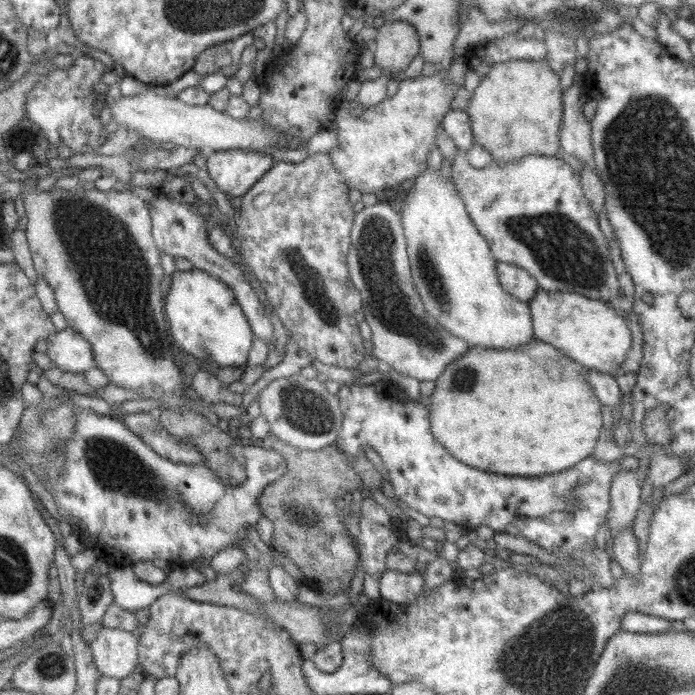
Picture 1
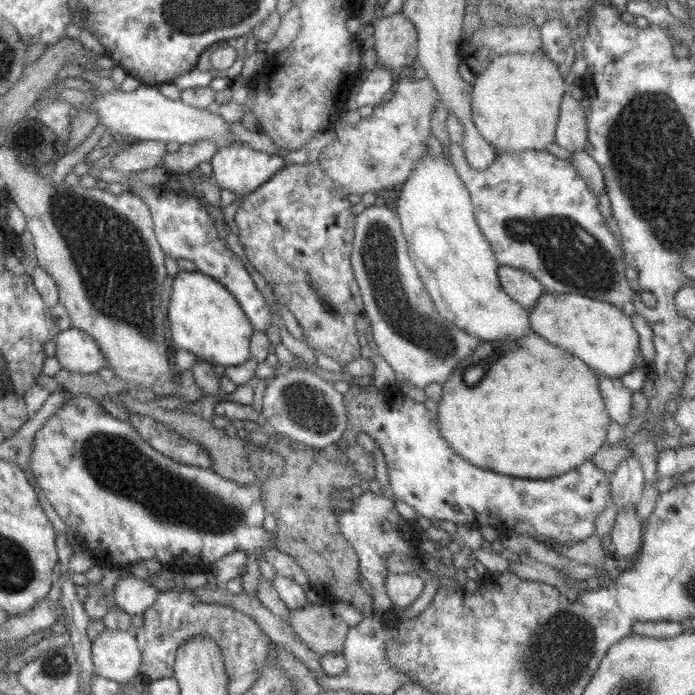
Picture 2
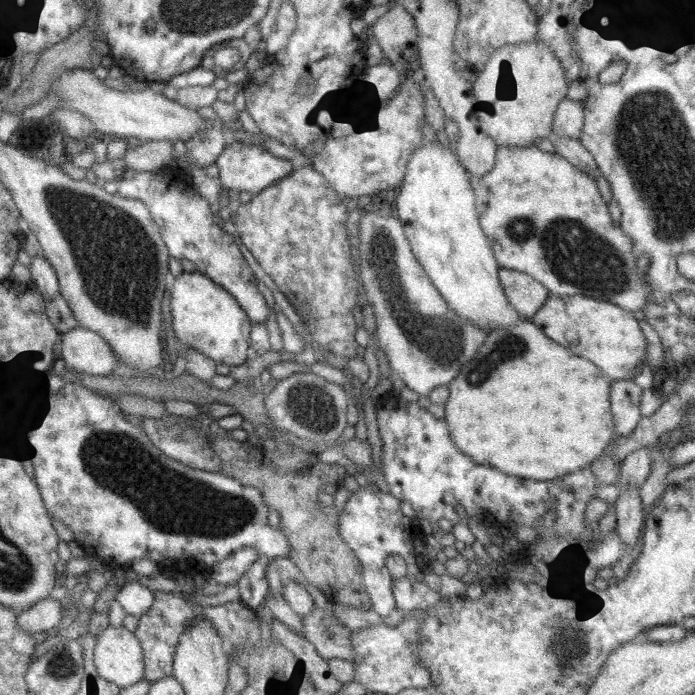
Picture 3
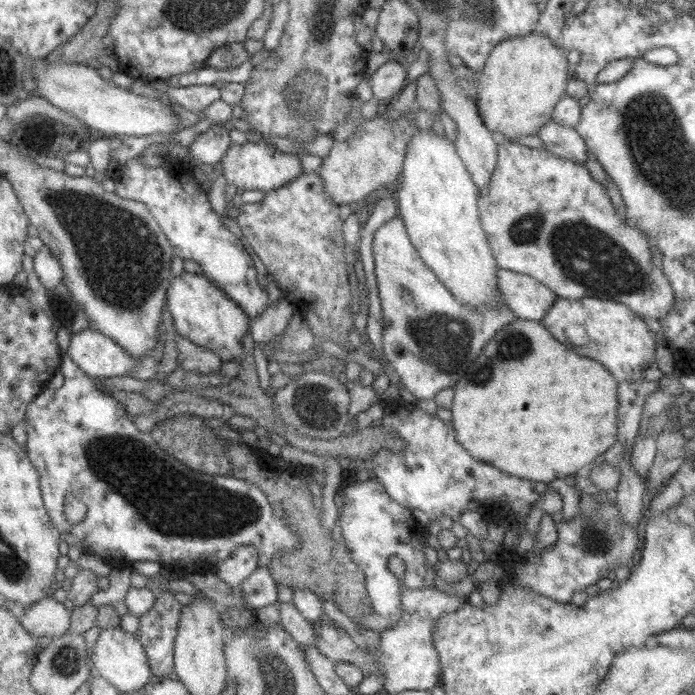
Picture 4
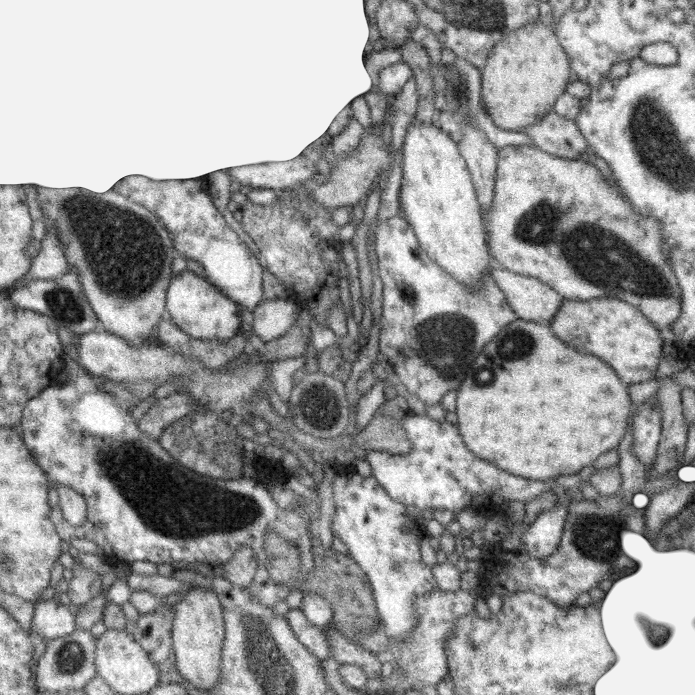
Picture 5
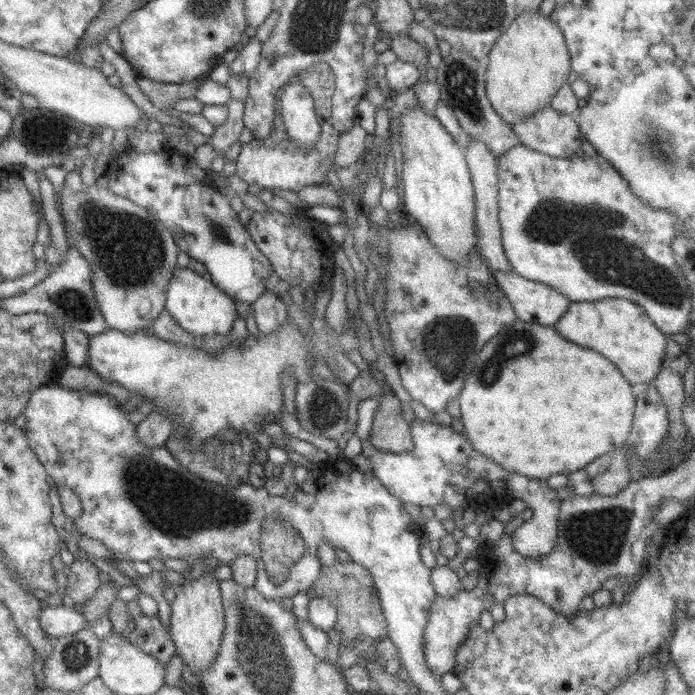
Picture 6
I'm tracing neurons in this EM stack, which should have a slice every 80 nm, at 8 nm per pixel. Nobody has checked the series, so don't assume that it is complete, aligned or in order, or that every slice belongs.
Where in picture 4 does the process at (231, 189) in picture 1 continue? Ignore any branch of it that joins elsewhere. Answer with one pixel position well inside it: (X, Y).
(255, 165)

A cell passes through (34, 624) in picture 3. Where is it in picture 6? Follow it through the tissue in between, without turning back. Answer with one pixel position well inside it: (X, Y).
(57, 621)

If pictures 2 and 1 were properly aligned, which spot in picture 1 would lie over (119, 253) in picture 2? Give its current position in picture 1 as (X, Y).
(119, 253)

